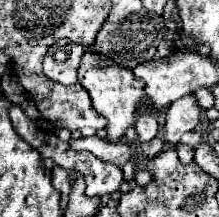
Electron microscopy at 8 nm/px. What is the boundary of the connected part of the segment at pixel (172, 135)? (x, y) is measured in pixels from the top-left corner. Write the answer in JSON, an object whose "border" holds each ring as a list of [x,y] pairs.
{"border":[[[194,95],[174,101],[166,111],[166,125],[164,125],[166,141],[174,145],[180,143],[180,137],[188,131],[194,131],[200,121],[202,121],[202,107],[198,105]]]}

